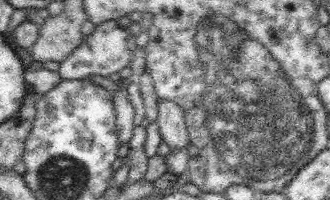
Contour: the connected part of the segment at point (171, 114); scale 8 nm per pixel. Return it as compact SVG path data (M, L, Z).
M169 100L159 101L159 112L156 122L162 136L173 150L188 145L189 135L185 124L183 110Z

